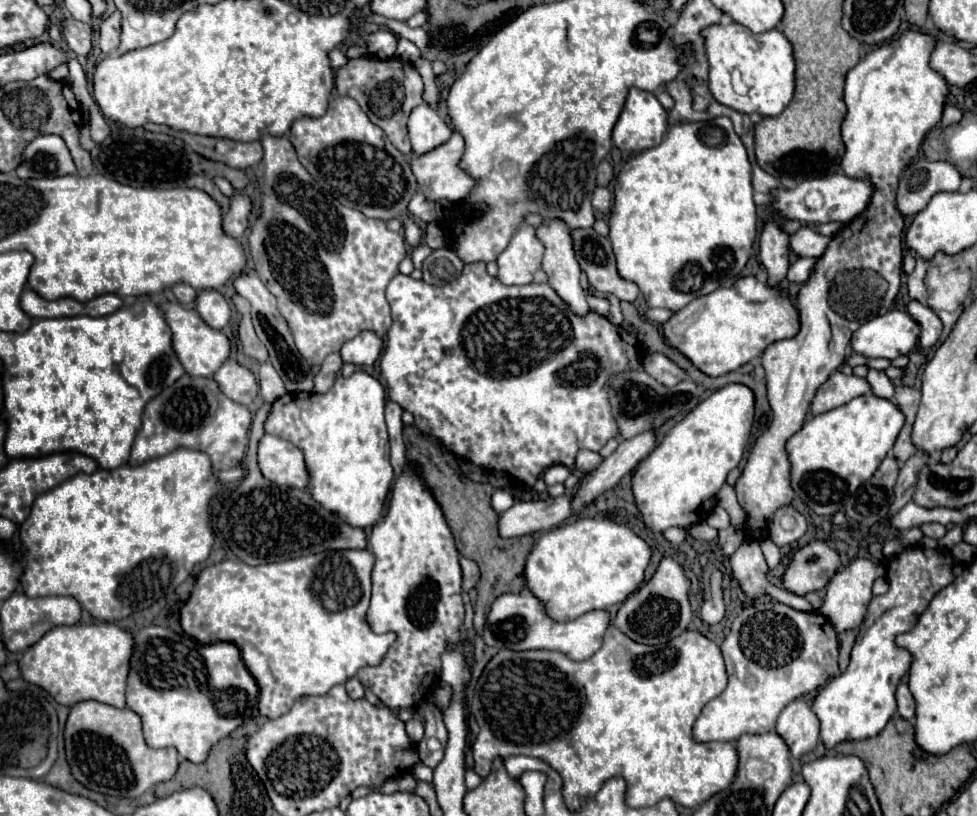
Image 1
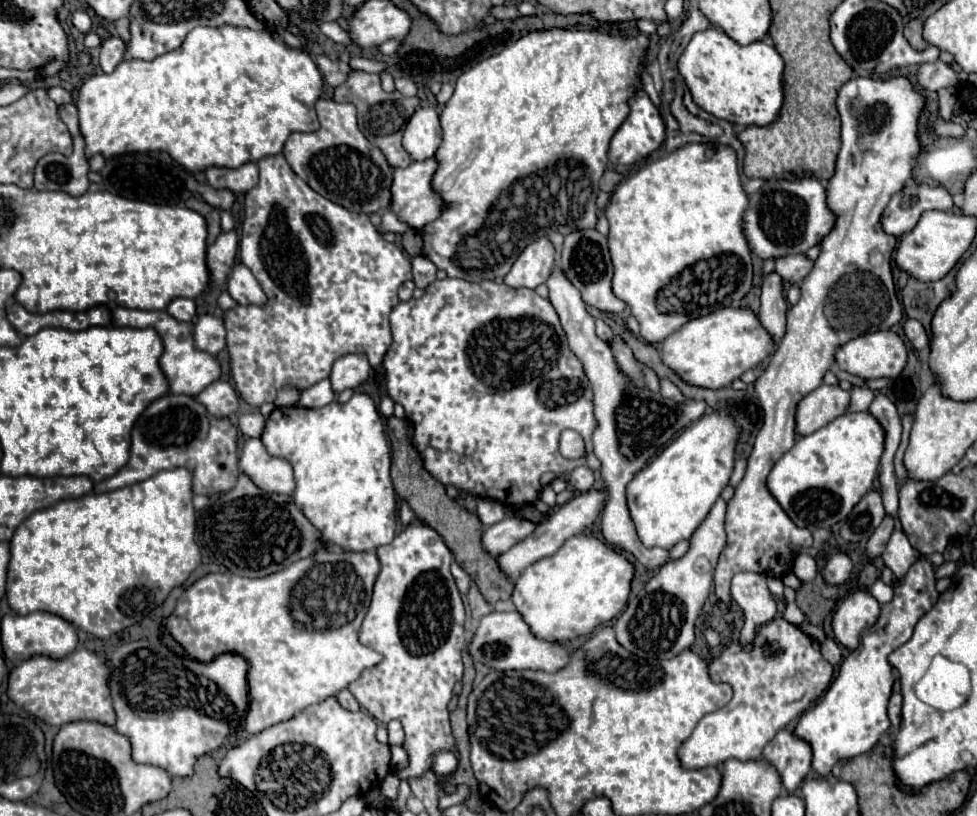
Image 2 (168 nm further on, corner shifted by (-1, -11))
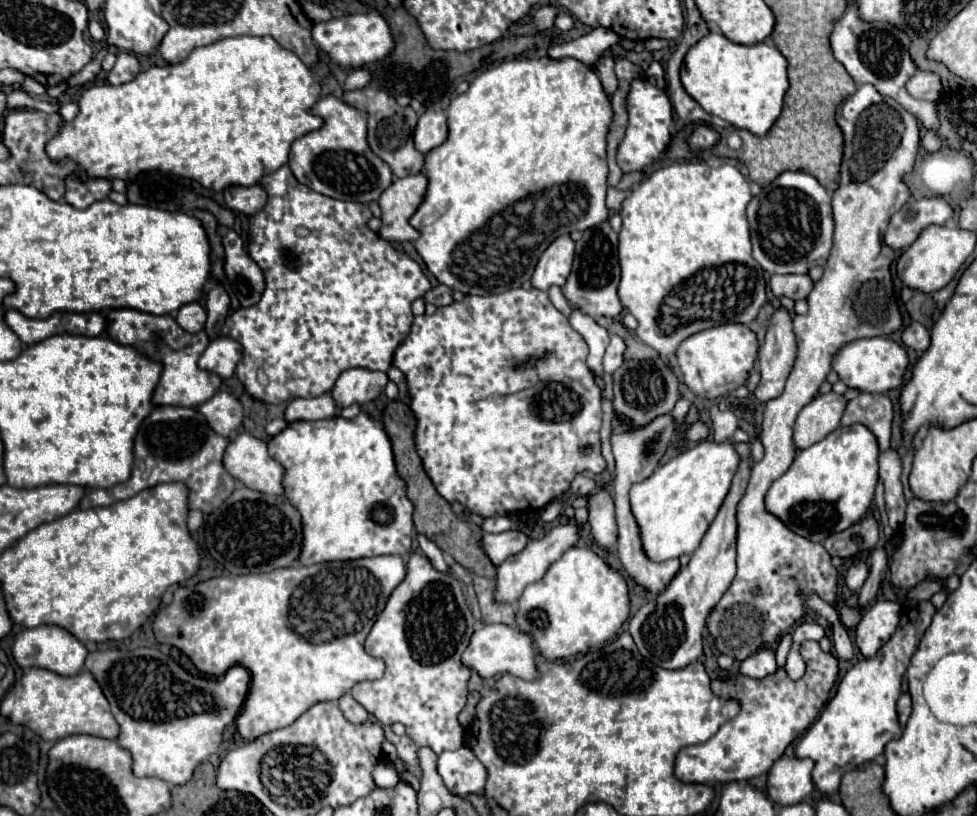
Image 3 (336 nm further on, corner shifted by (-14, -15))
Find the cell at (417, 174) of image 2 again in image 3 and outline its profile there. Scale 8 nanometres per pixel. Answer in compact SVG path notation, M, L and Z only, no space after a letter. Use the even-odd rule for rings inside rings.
M424 173L396 179L380 197L382 229L380 237L386 241L414 241L418 229L410 227L410 217L422 205L428 189L428 177Z

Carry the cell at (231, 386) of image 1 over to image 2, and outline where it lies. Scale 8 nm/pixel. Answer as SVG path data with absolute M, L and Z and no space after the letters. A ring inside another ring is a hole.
M215 381L197 395L197 401L217 419L231 417L239 407L239 395L229 381Z

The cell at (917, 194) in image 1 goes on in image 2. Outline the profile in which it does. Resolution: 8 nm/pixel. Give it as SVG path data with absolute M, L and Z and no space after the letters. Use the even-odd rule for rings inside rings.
M909 179L903 191L893 195L881 213L881 227L885 233L901 237L917 225L923 211L951 211L951 207L953 199L943 187L917 185Z

